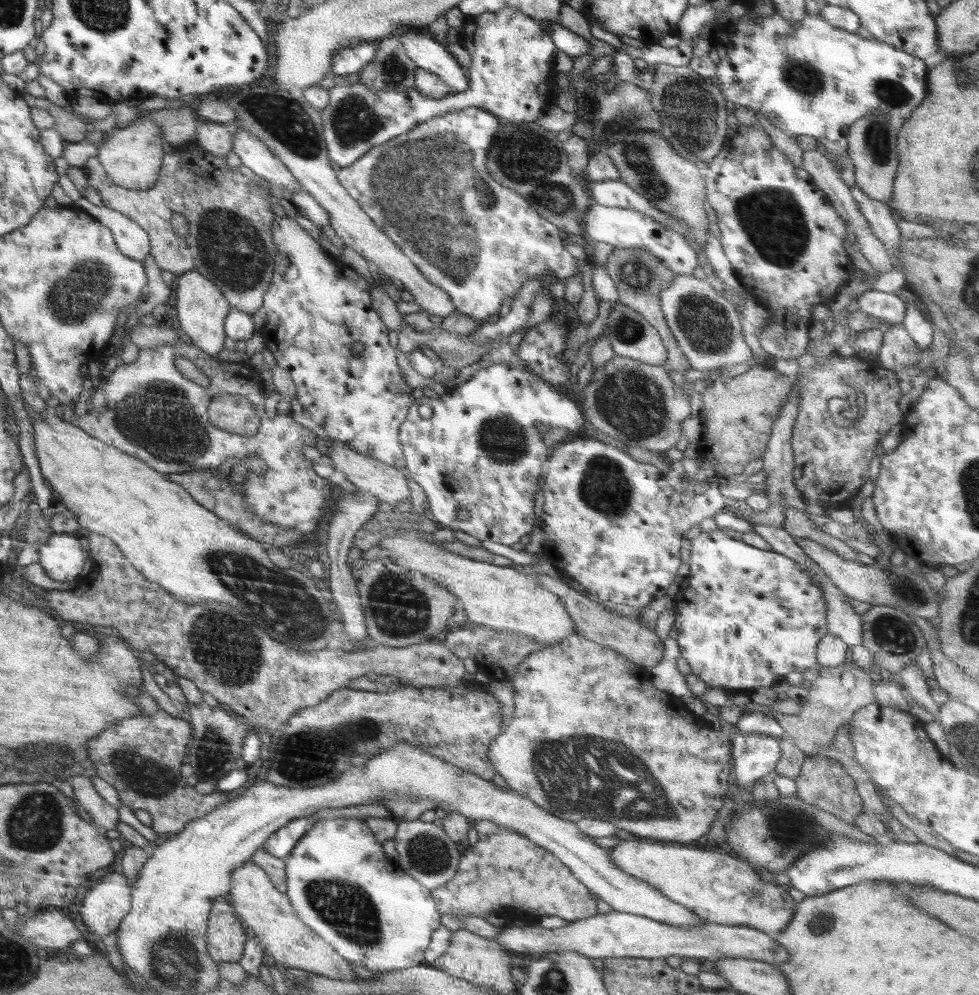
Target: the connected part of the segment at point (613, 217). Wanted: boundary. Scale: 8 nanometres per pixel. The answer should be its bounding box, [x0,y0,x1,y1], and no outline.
[582,203,697,275]

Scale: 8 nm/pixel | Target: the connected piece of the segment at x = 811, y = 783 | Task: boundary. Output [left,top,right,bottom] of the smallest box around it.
[795,756,866,824]

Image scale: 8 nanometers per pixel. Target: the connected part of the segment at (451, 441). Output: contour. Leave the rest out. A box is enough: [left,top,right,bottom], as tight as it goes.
[399,362,586,547]

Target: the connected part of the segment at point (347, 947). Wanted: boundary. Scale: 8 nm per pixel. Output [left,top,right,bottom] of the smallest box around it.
[285,818,441,972]

